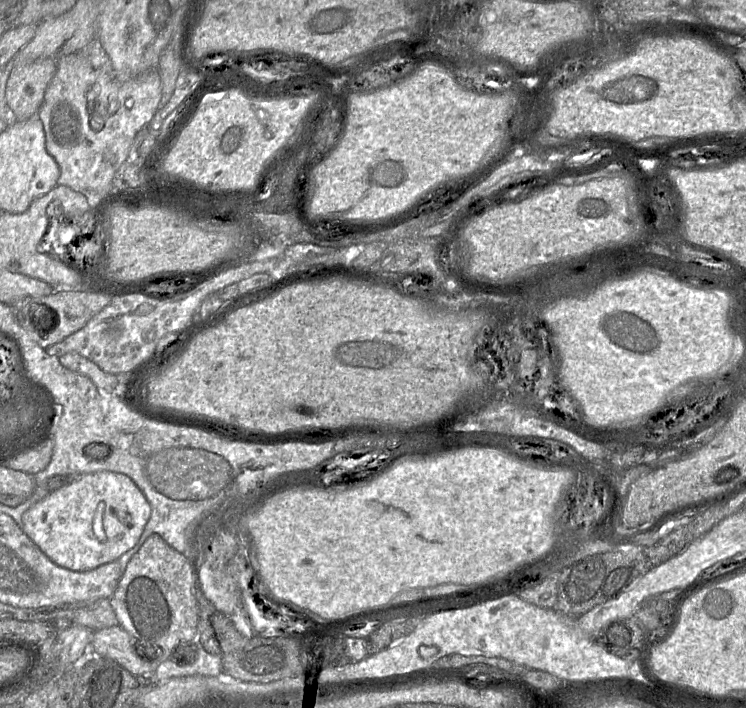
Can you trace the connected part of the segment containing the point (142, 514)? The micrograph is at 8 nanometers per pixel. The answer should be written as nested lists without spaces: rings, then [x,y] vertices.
[[[99,471],[78,476],[36,502],[23,514],[22,530],[55,564],[81,572],[117,561],[121,555],[136,546],[150,515],[149,502],[128,476]]]

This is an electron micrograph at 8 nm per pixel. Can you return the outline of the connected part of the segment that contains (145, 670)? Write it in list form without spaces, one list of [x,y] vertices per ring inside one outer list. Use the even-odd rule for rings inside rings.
[[[119,625],[96,630],[92,634],[92,651],[119,663],[136,676],[152,678],[160,663],[141,658],[135,650],[135,638]]]

